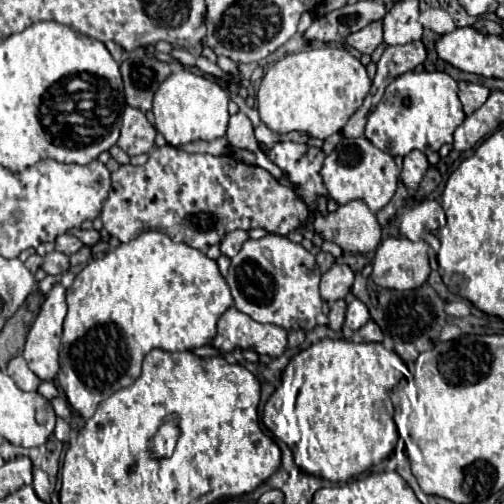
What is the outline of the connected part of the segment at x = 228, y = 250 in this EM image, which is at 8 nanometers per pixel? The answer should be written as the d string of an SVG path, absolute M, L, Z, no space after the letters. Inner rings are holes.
M233 230L233 232L229 232L229 234L221 240L221 252L223 252L225 256L233 258L233 256L241 250L241 246L243 246L243 242L245 242L247 238L249 238L249 236L247 236L245 230Z

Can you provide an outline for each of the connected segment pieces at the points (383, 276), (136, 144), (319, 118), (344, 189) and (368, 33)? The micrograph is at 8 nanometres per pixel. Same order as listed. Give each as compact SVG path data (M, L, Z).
M387 238L379 244L377 252L375 252L375 260L373 260L373 282L389 288L389 290L413 290L419 288L427 276L429 276L429 260L427 260L427 250L429 244L427 242L411 242L407 238Z
M127 106L123 112L123 128L117 140L117 146L123 148L129 156L151 152L155 146L155 128L147 122L145 114L137 108Z
M317 48L287 54L273 64L257 90L257 110L261 122L275 134L305 132L311 138L325 140L347 124L359 110L371 90L371 78L365 66L347 52L347 48Z
M361 136L353 140L343 138L337 144L337 148L325 158L321 176L329 192L329 198L333 198L337 204L347 204L351 200L363 200L371 212L377 212L393 198L395 188L397 188L399 168L389 154L375 148L367 138Z
M371 22L363 30L347 36L347 44L357 48L361 54L373 54L373 50L381 42L383 42L383 22Z

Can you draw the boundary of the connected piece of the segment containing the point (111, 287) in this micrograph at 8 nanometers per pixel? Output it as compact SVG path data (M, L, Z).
M149 230L149 232L139 234L139 238L127 242L127 244L121 244L115 250L107 252L103 258L93 258L93 262L89 262L75 276L73 286L67 290L67 304L69 304L69 310L67 310L67 316L65 316L65 322L63 322L63 338L61 338L61 352L59 352L61 368L59 368L59 374L57 374L57 382L65 390L65 396L67 396L69 404L71 404L71 408L75 412L79 412L83 418L91 418L91 414L95 412L95 408L97 408L97 404L101 400L109 398L113 392L133 384L139 378L141 362L143 362L145 354L151 352L153 348L161 348L161 350L167 350L167 352L177 352L177 350L193 350L193 348L201 348L201 346L211 344L215 334L217 334L217 322L223 316L223 312L233 306L233 298L231 298L229 286L227 286L225 278L221 276L219 266L217 266L215 260L207 258L201 250L195 250L195 248L187 246L185 242L177 244L167 234L157 232L157 230Z

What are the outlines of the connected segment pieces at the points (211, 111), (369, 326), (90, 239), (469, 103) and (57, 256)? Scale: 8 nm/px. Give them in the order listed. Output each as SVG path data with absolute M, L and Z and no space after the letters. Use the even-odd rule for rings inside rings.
M185 68L173 70L159 86L153 96L153 114L155 128L161 132L171 146L189 144L195 140L215 140L225 136L229 112L227 112L229 94L213 80L193 74Z
M369 320L363 328L359 328L353 334L351 340L353 342L381 342L383 340L383 332L381 332L381 328L373 320Z
M73 228L68 230L67 233L77 236L77 238L79 238L83 244L87 244L87 246L93 246L93 244L97 244L97 242L99 242L99 232L97 232L97 230L93 230L93 228L89 230Z
M459 82L459 100L465 114L473 114L489 96L489 88L471 82Z
M51 252L43 258L43 266L41 266L47 274L63 274L69 270L69 256L63 252Z

